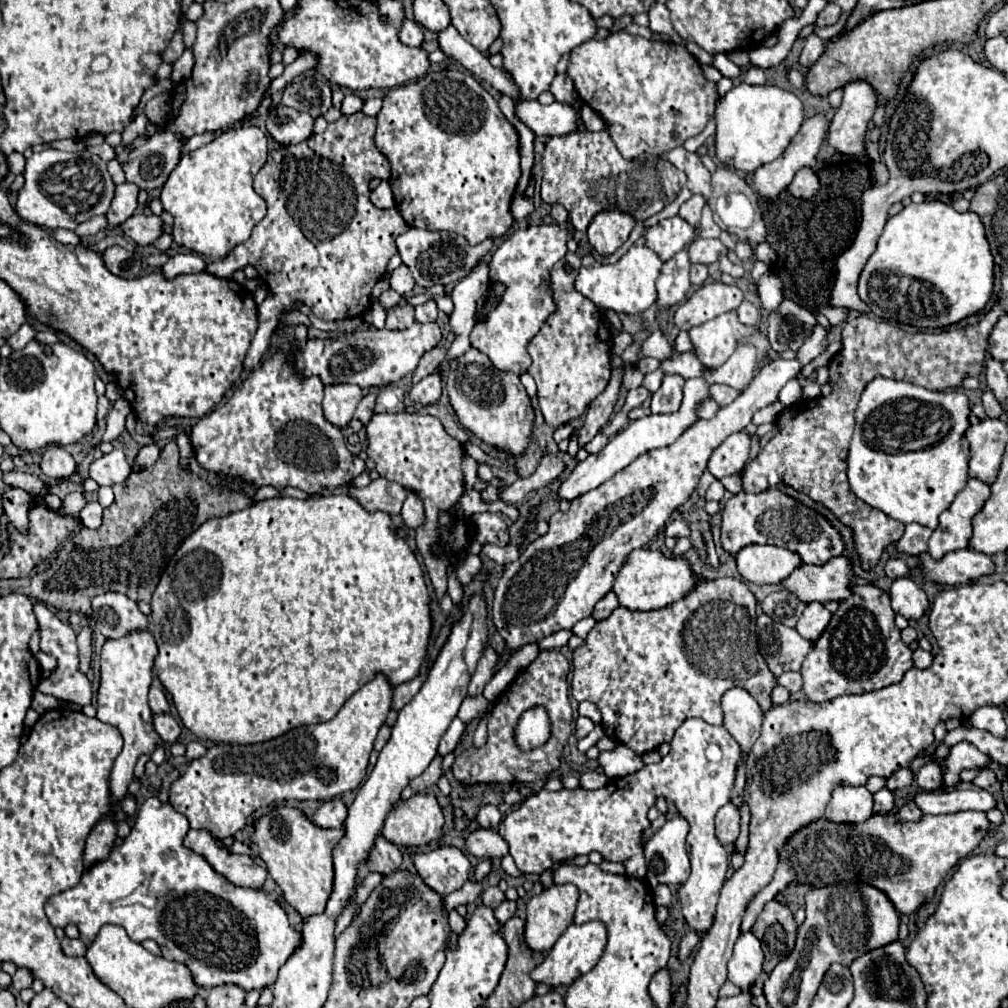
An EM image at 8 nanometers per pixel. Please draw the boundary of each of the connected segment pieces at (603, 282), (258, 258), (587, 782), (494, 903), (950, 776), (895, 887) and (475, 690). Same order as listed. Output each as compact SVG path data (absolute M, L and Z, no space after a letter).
M634 244L618 262L604 264L594 260L590 254L582 258L582 266L576 278L576 290L592 300L600 310L614 310L624 314L642 314L656 302L654 282L660 274L662 260L654 250L642 244Z
M358 112L352 116L340 116L340 120L328 124L328 128L322 134L312 134L308 140L296 146L282 146L278 150L272 150L268 154L268 162L254 178L254 190L266 200L268 214L254 226L250 240L236 246L228 254L228 258L208 264L206 270L218 278L230 278L232 272L236 272L238 268L252 264L258 270L260 280L262 282L266 280L266 284L272 290L272 296L268 296L262 302L262 306L258 306L260 326L244 358L246 372L254 370L260 364L262 356L270 346L270 336L276 328L274 312L290 310L294 300L302 300L306 306L310 306L312 314L322 320L354 318L354 316L362 316L370 308L372 288L386 272L388 260L396 254L396 246L394 246L396 236L408 230L398 208L380 210L370 202L370 188L368 188L370 180L388 178L388 170L390 170L388 158L374 144L374 130L376 130L376 118Z
M596 770L586 772L586 774L580 776L580 786L586 788L586 790L596 790L596 788L602 788L602 786L606 786L606 784L608 784L606 774L596 772Z
M490 886L490 888L486 888L482 892L482 902L488 908L498 908L504 900L506 900L506 896L504 896L504 892L498 886Z
M958 742L950 748L950 756L942 762L944 766L944 784L946 786L958 786L960 784L960 772L964 768L986 768L990 758L982 754L976 746L970 746L970 742Z
M956 812L956 814L944 814L944 816L924 816L920 822L904 822L896 824L894 814L874 814L862 824L834 824L828 820L818 820L812 822L810 826L802 828L798 834L794 834L786 846L780 850L780 864L778 870L772 878L772 882L754 896L750 902L742 926L742 932L750 932L762 906L774 898L774 894L784 892L790 882L800 882L800 884L810 884L810 886L826 886L834 884L840 880L864 880L878 890L886 892L892 904L896 906L898 912L912 914L916 912L926 900L930 900L938 888L938 884L944 880L950 868L954 868L962 858L966 858L978 844L980 840L988 834L990 820L986 812Z
M488 646L488 648L484 650L484 654L482 654L482 658L480 658L480 662L478 662L478 666L476 666L476 672L474 672L470 684L468 684L468 694L470 694L470 696L482 694L484 686L486 686L486 684L492 680L492 676L494 676L494 666L496 666L496 662L498 662L498 654Z

